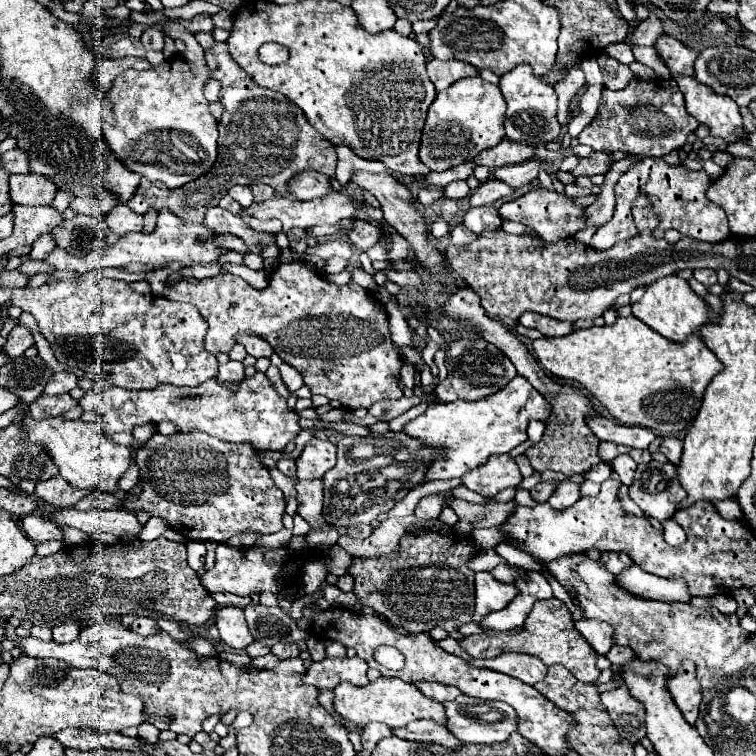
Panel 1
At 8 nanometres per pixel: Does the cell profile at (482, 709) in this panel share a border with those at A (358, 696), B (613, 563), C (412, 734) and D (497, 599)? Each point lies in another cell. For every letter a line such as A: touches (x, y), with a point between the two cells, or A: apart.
A: touches (444, 714)
B: apart
C: touches (454, 734)
D: apart

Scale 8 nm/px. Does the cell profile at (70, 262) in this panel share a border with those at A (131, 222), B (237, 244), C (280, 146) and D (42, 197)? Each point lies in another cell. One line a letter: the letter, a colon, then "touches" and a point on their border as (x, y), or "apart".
A: touches (130, 232)
B: touches (217, 241)
C: touches (179, 217)
D: apart

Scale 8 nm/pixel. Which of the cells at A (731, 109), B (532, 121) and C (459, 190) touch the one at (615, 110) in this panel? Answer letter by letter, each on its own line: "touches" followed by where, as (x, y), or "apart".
A: touches (685, 101)
B: apart
C: apart

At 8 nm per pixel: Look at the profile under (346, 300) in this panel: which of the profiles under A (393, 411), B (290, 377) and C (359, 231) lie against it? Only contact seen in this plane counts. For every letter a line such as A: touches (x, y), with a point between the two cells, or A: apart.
A: touches (384, 399)
B: touches (296, 369)
C: apart

